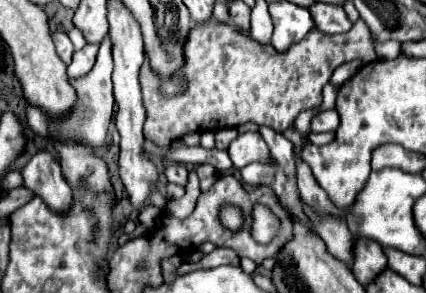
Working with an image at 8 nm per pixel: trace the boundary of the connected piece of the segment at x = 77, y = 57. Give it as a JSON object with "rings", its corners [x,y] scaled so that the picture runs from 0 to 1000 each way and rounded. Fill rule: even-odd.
{"rings":[[[202,154],[197,167],[178,174],[174,181],[174,201],[169,201],[164,229],[160,229],[160,263],[164,270],[178,270],[178,263],[202,256],[221,229],[225,174],[230,174],[230,154]]]}

